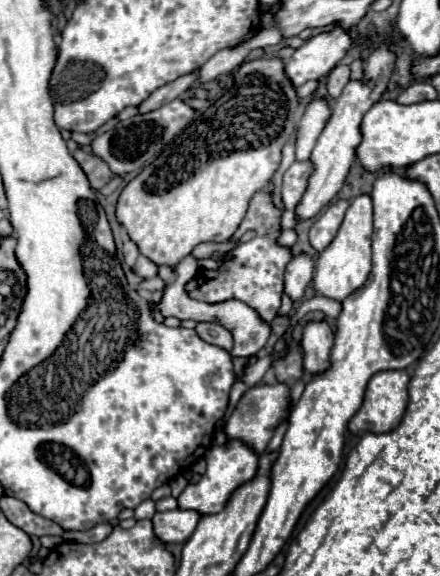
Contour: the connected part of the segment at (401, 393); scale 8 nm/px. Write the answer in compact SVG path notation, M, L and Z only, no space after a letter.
M380 371L366 387L364 403L350 419L348 429L352 433L362 431L392 431L408 403L406 383L410 381L406 371Z

